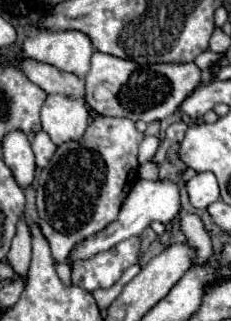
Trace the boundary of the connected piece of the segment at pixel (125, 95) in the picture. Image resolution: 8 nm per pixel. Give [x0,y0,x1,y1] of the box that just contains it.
[87,51,201,121]

